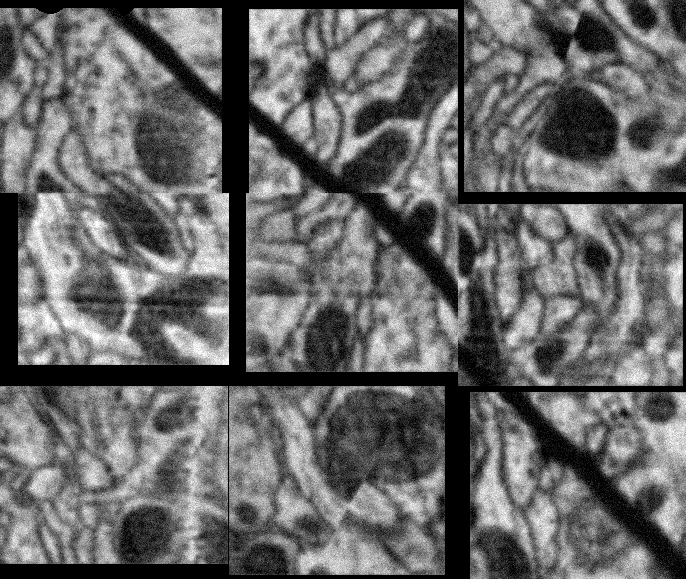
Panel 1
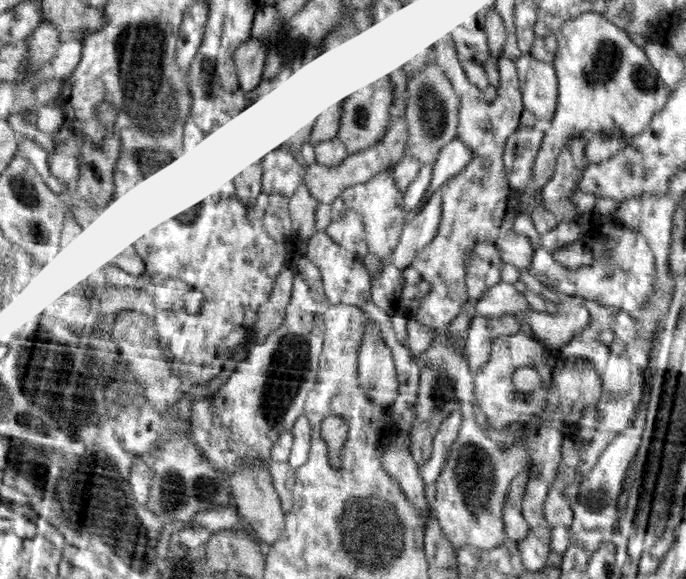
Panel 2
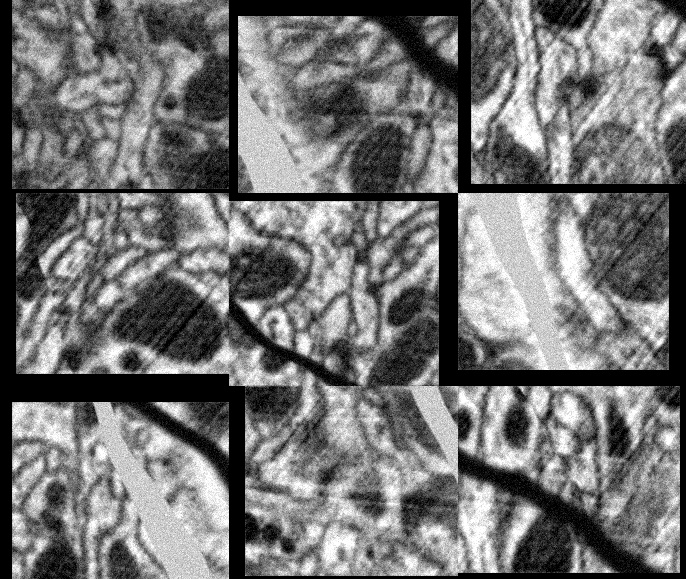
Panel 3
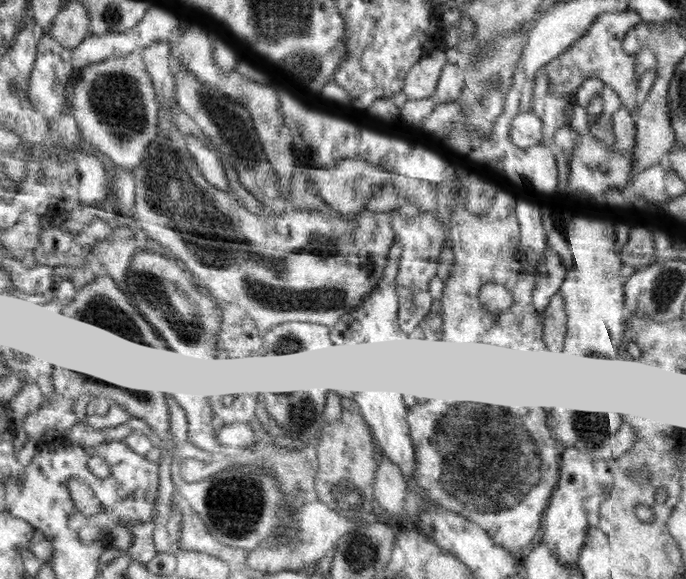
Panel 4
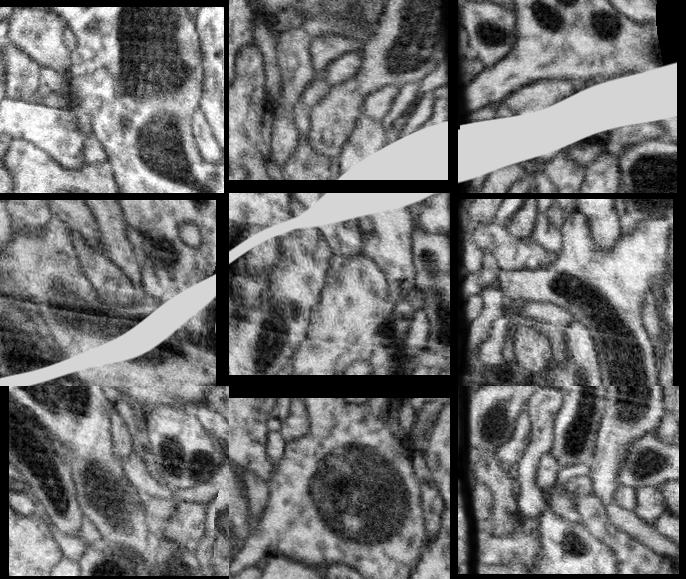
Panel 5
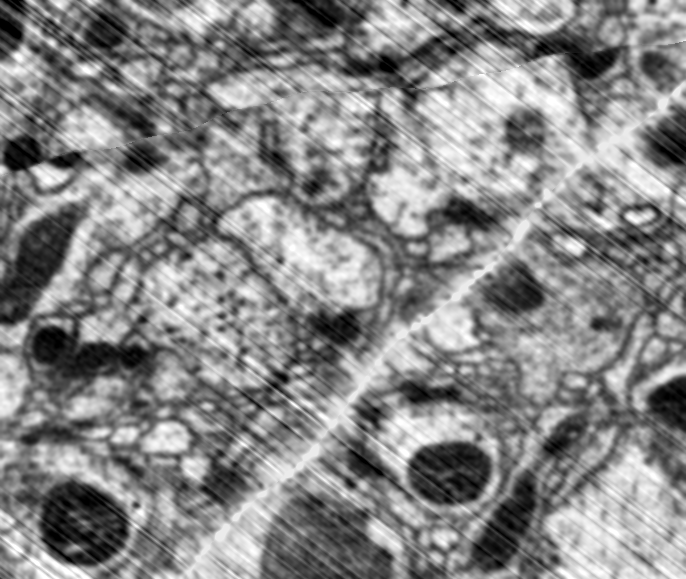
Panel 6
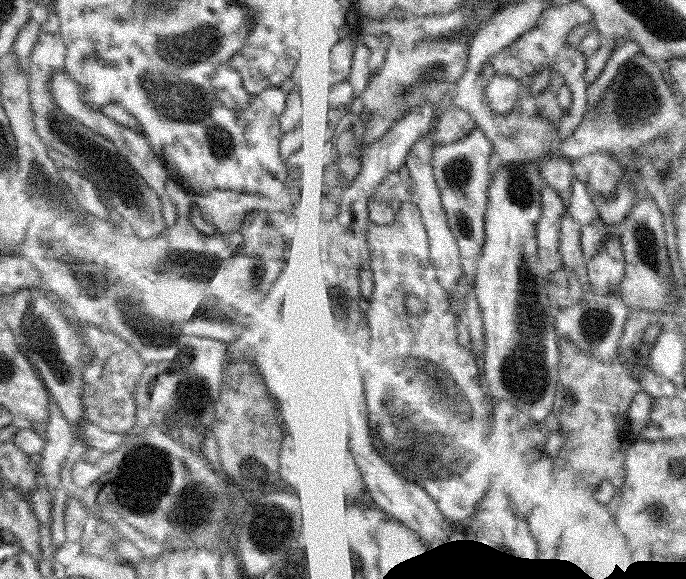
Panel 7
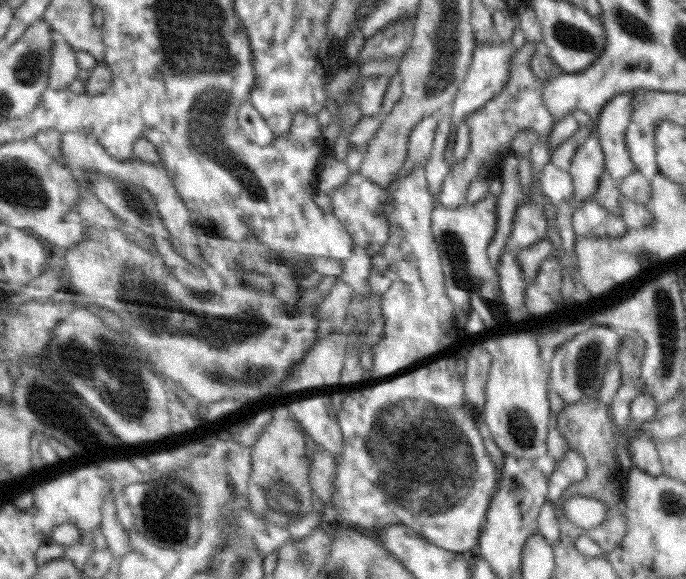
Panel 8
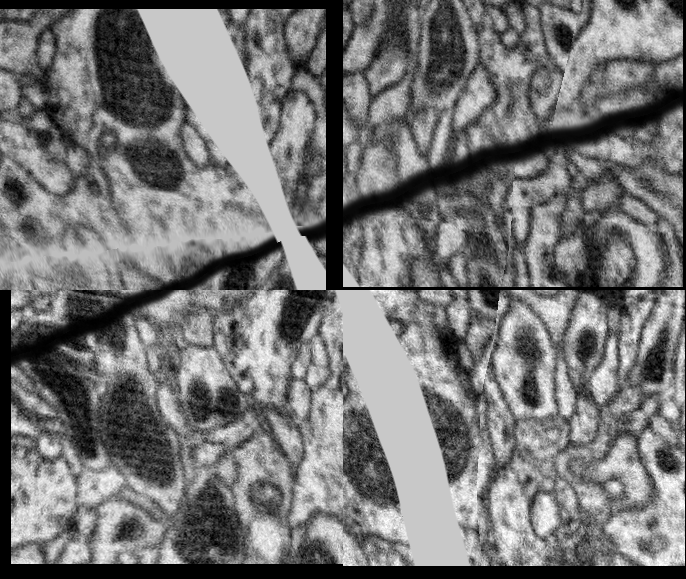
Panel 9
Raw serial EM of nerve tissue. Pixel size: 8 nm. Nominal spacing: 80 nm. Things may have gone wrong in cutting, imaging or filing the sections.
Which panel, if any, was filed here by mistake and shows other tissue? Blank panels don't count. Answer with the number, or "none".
6

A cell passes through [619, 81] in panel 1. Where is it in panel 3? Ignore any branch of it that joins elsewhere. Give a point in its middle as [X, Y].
[202, 261]

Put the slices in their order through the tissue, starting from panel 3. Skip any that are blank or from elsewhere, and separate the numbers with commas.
3, 1, 7, 4, 8, 5, 9, 2

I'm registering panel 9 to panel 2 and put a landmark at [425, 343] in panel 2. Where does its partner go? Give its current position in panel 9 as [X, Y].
[465, 251]

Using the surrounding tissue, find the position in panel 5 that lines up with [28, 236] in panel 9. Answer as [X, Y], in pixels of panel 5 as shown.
[13, 206]

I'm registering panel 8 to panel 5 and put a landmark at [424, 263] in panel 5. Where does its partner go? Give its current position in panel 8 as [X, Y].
[446, 246]

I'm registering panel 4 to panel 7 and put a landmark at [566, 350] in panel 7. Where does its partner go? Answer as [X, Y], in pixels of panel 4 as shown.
[635, 306]

